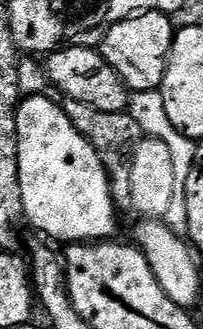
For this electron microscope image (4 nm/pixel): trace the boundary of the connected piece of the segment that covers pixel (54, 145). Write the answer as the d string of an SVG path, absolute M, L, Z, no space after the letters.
M33 95L22 98L21 105L17 109L17 140L19 141L19 181L21 182L21 192L23 193L23 209L25 210L24 218L30 223L37 232L42 236L53 239L66 239L66 244L87 243L90 241L109 241L114 238L113 235L117 231L117 214L119 208L113 201L113 189L109 185L109 175L105 171L103 161L99 157L97 150L92 147L87 137L83 137L79 133L79 129L75 129L75 125L71 125L71 121L67 117L64 106L52 103L45 95Z

